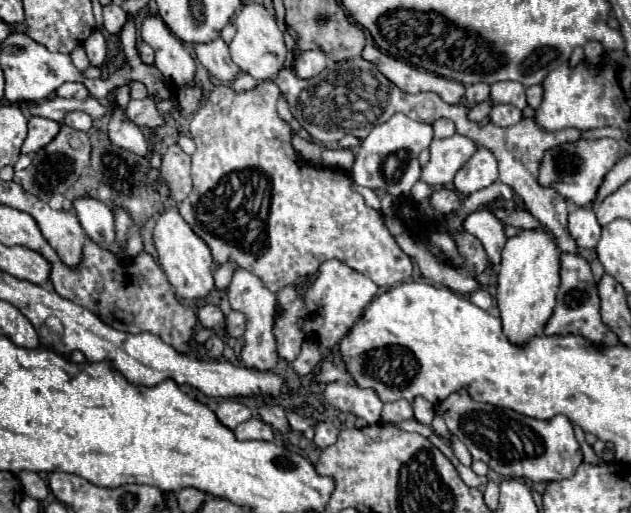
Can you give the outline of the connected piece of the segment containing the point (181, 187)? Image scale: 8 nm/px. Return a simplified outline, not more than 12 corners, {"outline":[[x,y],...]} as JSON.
{"outline":[[180,146],[162,156],[160,180],[182,202],[192,192],[190,156]]}

